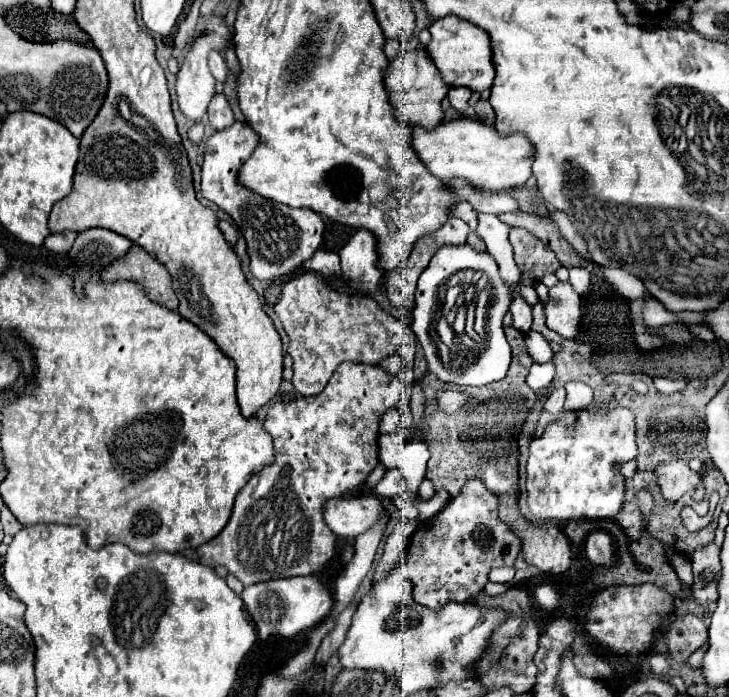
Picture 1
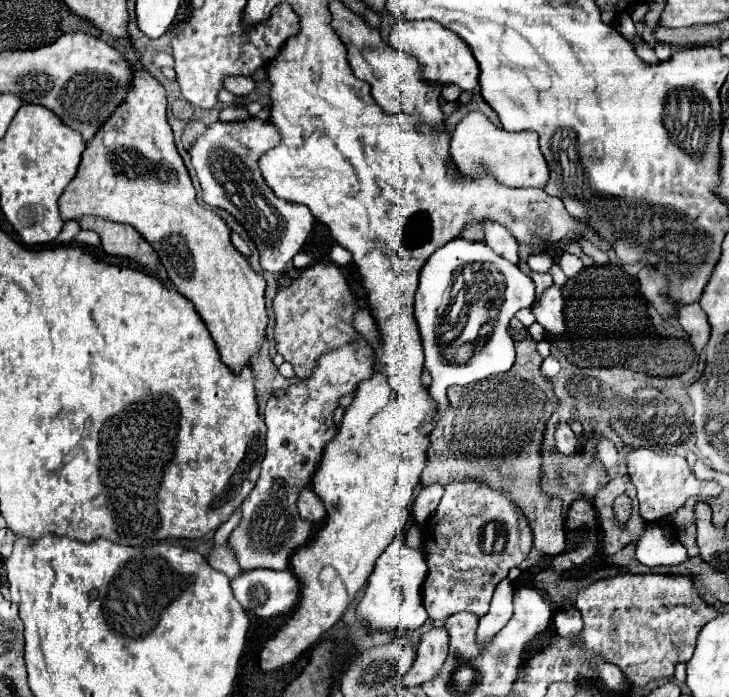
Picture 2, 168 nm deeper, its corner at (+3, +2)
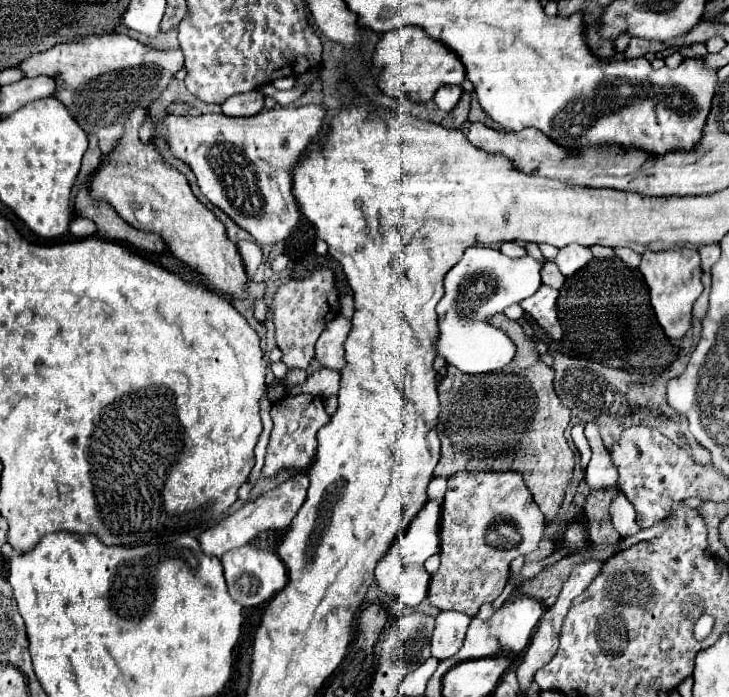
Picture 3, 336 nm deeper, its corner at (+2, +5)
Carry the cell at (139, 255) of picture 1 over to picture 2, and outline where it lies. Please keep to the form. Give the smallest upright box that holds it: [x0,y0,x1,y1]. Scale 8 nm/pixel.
[78,216,158,274]

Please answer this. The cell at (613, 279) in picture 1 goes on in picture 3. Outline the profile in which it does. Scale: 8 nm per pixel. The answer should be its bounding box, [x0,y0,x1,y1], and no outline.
[639,249,701,339]

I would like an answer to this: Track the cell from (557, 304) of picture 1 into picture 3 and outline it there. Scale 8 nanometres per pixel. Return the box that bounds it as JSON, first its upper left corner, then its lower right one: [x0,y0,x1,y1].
[519,285,563,341]

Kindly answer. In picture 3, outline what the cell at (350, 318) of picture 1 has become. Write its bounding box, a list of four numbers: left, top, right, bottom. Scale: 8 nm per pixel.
[273,269,339,369]

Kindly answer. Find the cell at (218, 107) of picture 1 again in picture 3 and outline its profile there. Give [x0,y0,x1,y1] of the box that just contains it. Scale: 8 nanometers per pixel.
[221,89,265,117]

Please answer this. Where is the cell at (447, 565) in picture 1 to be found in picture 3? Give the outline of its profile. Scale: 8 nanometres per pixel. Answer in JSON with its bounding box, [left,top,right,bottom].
[429,471,545,615]

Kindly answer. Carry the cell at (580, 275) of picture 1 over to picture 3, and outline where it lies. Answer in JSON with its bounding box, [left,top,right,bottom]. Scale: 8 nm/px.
[555,243,593,277]

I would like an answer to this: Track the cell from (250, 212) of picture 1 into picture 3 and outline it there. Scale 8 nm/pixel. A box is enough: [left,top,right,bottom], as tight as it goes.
[139,105,323,245]

